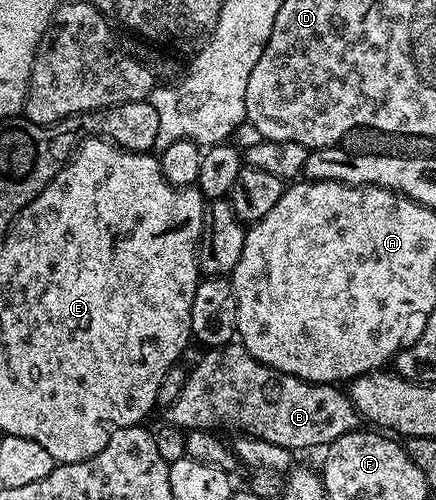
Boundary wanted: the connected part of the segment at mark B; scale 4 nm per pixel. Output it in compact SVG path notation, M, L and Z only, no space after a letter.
M239 344L222 348L211 348L205 356L188 371L183 391L175 402L162 411L162 421L180 430L211 430L219 423L237 428L248 437L267 440L294 452L321 445L328 447L339 436L358 429L359 415L344 389L333 384L310 383L290 374L279 373L250 356L249 351Z

